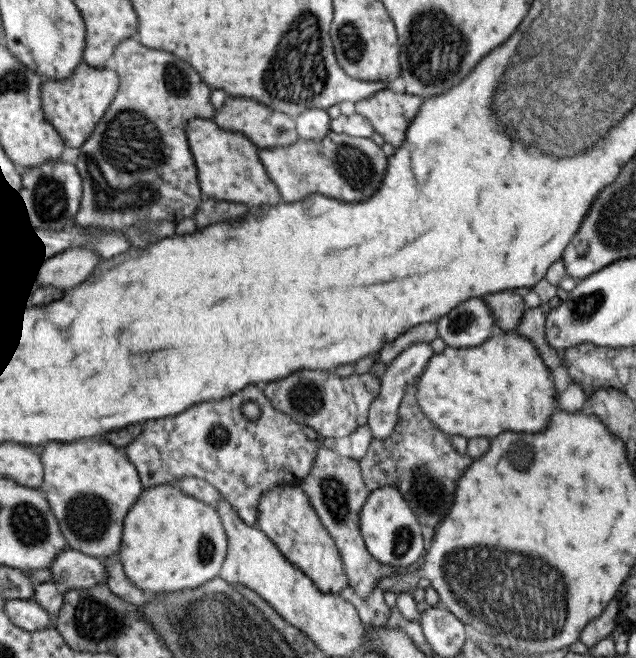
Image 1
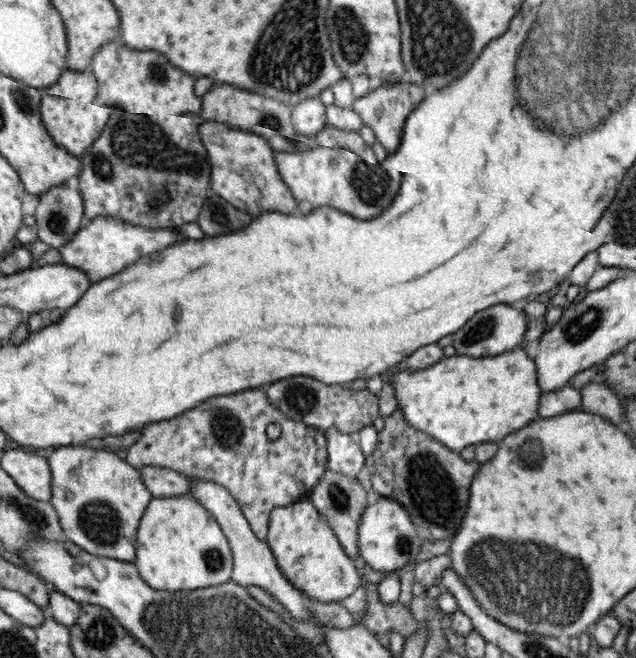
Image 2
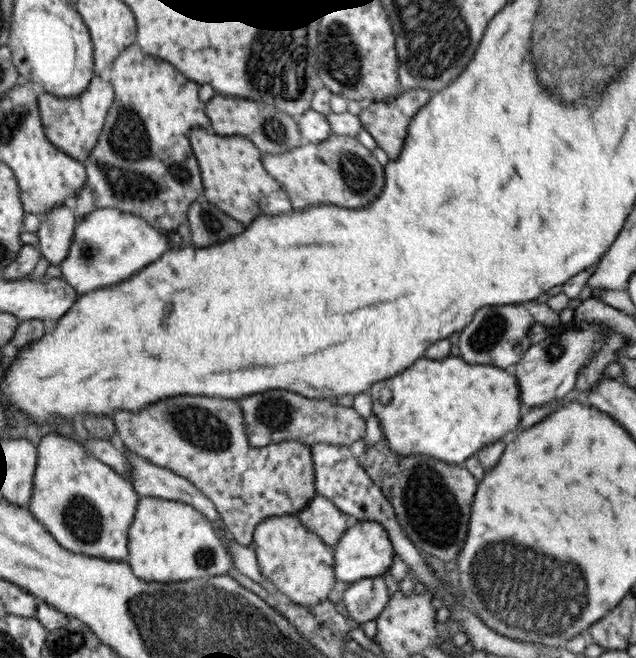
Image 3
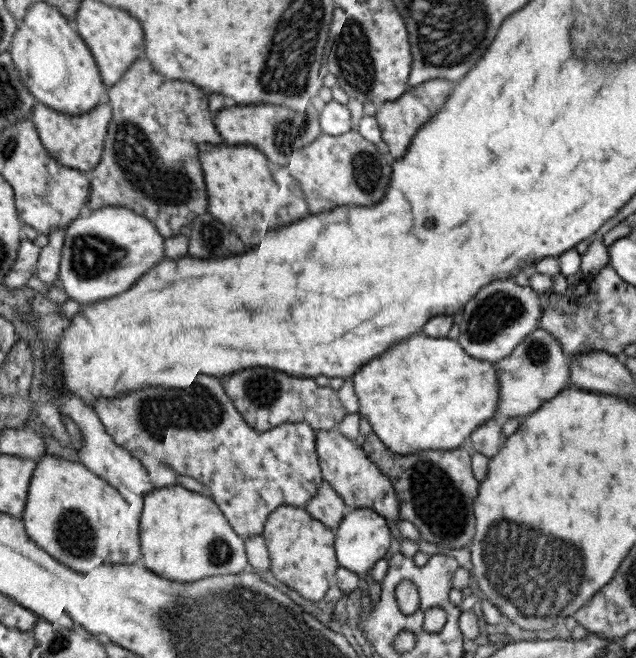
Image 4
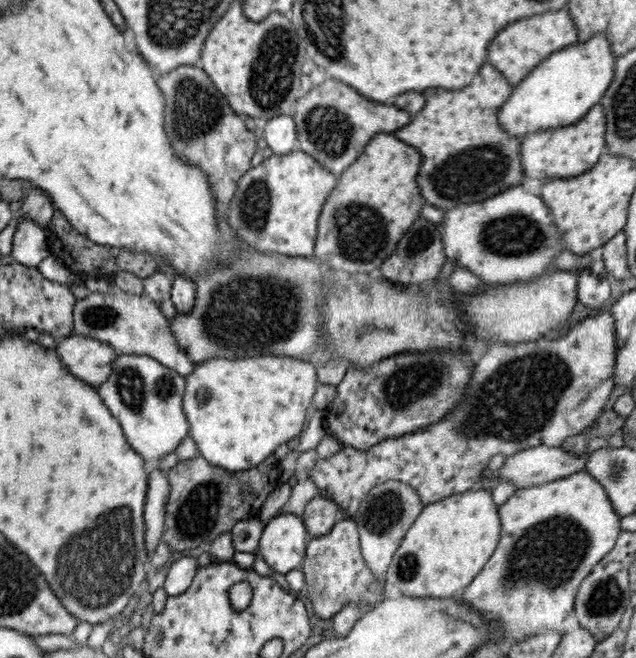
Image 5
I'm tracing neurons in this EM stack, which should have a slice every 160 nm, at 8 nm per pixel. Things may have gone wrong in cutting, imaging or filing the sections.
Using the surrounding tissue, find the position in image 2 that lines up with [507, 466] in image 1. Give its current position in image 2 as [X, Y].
[513, 468]

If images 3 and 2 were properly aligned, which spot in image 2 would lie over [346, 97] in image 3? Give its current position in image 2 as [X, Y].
[350, 86]

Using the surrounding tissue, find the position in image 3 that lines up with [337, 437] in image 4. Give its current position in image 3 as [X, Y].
[336, 457]

